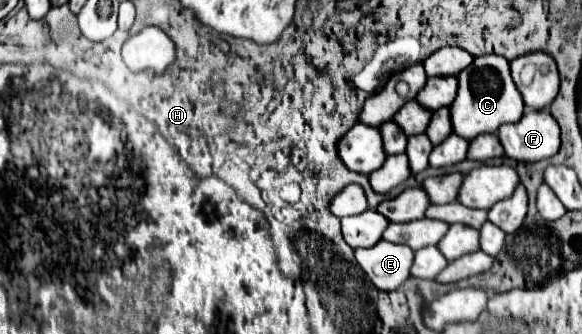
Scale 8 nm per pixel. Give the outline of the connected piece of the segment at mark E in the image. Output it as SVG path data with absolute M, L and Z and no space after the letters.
M381 240L371 248L357 248L355 260L369 280L385 292L397 290L409 276L415 252L405 244Z

